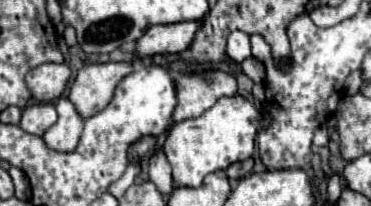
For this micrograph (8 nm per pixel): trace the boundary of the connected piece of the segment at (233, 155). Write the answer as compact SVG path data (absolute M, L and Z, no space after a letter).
M243 96L221 98L197 118L175 124L163 144L167 160L173 168L175 186L199 188L203 178L211 172L229 168L229 164L247 160L255 148L255 136L259 128L259 110Z

